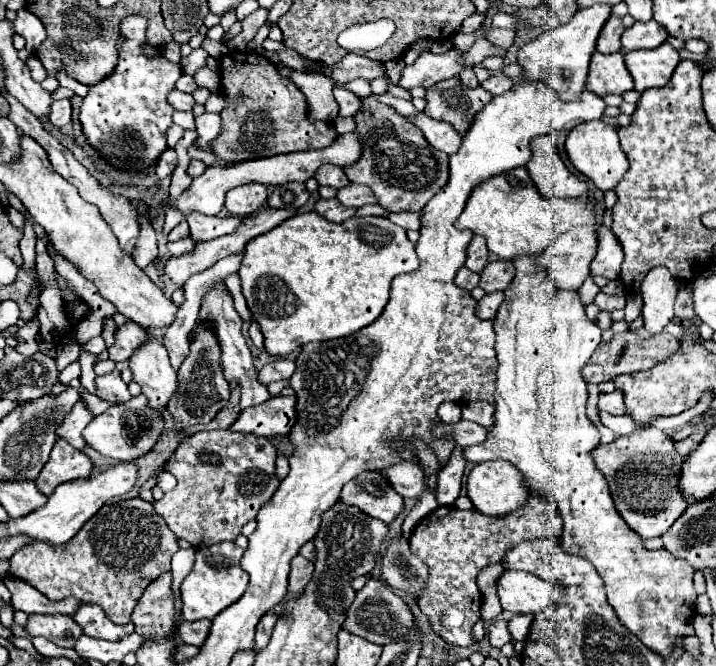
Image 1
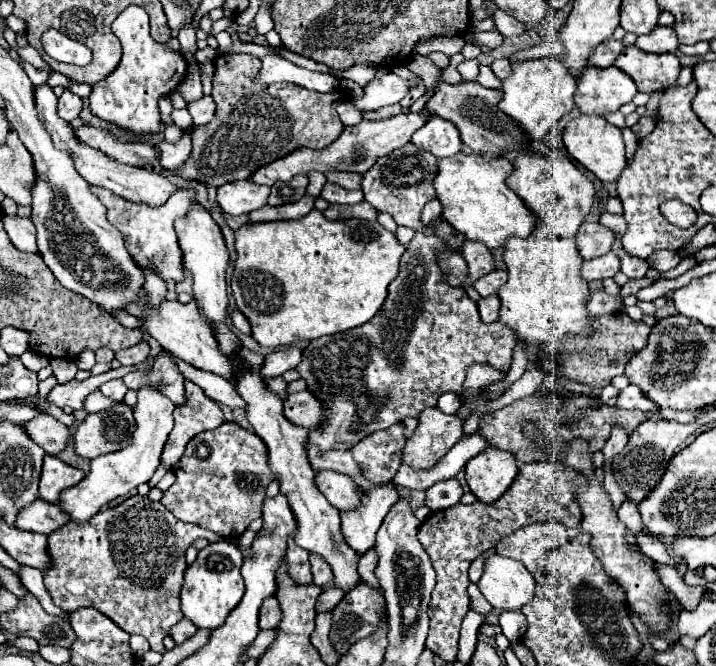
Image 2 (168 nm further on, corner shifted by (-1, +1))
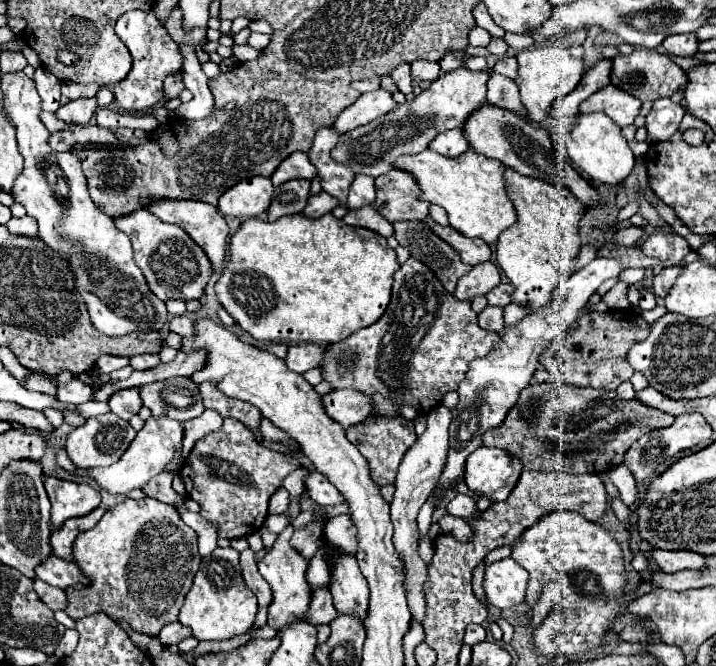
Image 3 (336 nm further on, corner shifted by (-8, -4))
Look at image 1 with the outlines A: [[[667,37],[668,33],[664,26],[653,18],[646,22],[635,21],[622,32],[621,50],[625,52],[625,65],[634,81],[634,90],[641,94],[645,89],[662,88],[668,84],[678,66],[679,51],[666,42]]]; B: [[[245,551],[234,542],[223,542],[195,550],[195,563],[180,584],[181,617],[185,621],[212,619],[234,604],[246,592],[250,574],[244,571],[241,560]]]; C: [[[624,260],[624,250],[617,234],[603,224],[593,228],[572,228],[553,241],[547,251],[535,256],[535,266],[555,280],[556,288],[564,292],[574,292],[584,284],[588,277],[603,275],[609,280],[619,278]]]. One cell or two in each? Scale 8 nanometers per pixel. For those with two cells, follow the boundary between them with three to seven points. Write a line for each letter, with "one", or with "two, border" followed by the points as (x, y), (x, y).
A: two, border (665, 42), (653, 48), (634, 49), (625, 52)
B: one
C: two, border (597, 226), (597, 245), (589, 265), (591, 275)

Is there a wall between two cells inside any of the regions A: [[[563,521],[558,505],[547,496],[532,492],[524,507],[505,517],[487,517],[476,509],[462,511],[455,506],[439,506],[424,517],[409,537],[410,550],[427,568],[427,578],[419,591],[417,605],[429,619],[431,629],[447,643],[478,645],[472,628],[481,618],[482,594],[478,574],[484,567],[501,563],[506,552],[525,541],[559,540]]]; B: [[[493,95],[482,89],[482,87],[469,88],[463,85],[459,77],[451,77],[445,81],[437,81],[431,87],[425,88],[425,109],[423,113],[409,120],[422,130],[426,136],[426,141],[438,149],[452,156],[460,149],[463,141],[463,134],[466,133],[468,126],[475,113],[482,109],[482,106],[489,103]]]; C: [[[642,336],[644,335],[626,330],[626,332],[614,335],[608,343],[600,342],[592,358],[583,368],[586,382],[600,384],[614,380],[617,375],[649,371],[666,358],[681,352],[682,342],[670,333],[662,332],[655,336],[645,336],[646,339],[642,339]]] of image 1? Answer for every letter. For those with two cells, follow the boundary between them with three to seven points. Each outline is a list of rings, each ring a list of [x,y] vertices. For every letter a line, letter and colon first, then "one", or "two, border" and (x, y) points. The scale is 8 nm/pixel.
A: one
B: two, border (422, 113), (432, 118), (449, 122), (462, 135)
C: one

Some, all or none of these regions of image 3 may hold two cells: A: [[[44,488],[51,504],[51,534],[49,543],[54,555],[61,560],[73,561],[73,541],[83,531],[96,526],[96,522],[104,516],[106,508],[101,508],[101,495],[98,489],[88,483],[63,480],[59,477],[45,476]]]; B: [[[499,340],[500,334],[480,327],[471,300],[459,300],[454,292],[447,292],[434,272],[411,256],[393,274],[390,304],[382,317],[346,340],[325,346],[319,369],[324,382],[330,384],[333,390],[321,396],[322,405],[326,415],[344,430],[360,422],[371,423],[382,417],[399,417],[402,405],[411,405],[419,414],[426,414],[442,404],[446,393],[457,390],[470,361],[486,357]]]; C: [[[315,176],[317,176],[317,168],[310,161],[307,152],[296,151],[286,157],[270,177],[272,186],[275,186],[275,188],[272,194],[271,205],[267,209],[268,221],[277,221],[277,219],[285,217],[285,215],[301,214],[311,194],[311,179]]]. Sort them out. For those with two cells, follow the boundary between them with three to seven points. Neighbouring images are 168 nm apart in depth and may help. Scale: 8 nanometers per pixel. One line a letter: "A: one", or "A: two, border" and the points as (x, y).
A: two, border (98, 506), (80, 516), (71, 516), (59, 526), (51, 528)
B: two, border (333, 390), (346, 387), (365, 394), (369, 398), (371, 405), (369, 415), (365, 421)
C: two, border (310, 180), (307, 178), (291, 178), (275, 186)

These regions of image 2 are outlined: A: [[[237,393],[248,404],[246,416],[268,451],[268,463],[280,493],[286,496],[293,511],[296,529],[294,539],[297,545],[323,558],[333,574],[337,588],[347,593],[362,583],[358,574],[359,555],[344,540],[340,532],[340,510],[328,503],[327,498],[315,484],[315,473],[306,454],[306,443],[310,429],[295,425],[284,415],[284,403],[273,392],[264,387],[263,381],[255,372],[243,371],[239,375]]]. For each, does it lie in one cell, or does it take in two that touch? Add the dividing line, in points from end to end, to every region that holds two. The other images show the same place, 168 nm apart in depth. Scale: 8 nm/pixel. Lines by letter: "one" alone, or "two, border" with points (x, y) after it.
A: one

